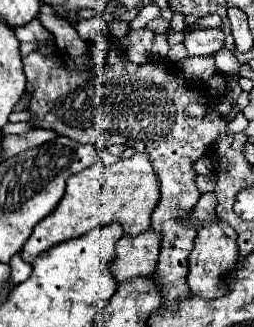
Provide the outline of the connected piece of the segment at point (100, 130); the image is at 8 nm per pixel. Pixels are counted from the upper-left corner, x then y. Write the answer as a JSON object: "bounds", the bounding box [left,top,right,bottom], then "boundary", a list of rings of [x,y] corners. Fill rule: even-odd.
{"bounds":[23,38,227,308],"boundary":[[[109,38],[89,44],[89,50],[83,58],[71,58],[61,52],[43,56],[35,50],[23,58],[23,66],[27,76],[27,92],[33,96],[29,110],[33,112],[35,128],[57,130],[61,136],[73,138],[79,144],[93,144],[97,150],[105,150],[111,144],[127,144],[137,152],[149,154],[153,168],[161,180],[161,200],[153,210],[153,218],[151,218],[153,220],[151,228],[157,230],[157,234],[161,236],[161,254],[159,254],[157,270],[153,274],[153,282],[157,284],[163,296],[163,306],[173,308],[173,304],[189,296],[187,256],[193,250],[193,238],[197,234],[191,226],[177,224],[177,218],[185,218],[195,206],[197,198],[201,196],[193,182],[195,178],[195,172],[191,170],[193,160],[201,158],[205,148],[211,142],[215,142],[219,134],[227,130],[227,122],[215,110],[219,98],[201,92],[201,102],[195,102],[197,98],[193,98],[193,90],[191,90],[193,84],[169,72],[171,66],[161,66],[153,62],[145,66],[135,66],[129,62],[127,54],[121,48],[117,48],[117,42]],[[105,78],[115,78],[115,80],[105,84]]]}

